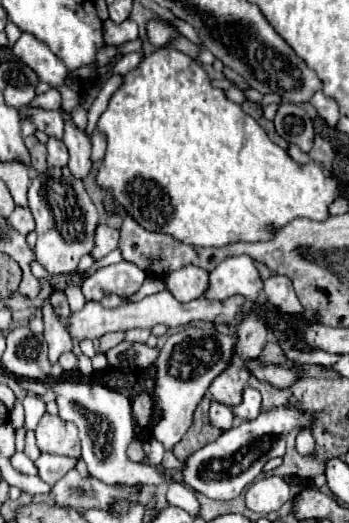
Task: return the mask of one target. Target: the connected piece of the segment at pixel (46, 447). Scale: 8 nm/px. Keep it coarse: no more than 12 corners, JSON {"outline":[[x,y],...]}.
{"outline":[[58,414],[36,428],[40,452],[80,456],[78,428]]}

